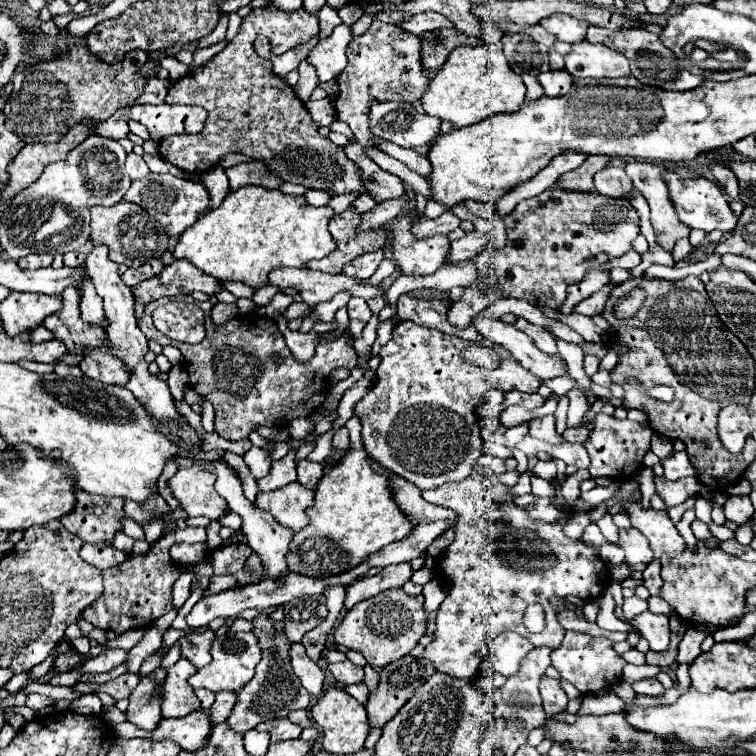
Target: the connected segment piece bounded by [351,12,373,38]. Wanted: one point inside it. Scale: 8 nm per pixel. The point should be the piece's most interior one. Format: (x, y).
(362, 25)

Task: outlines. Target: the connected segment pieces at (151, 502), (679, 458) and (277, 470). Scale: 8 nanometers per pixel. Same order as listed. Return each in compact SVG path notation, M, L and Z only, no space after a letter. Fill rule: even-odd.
M159 493L151 495L143 503L125 499L125 515L131 517L133 521L137 521L137 523L149 521L149 519L159 519L159 517L163 517L161 513L167 513L167 511L169 511L169 505L165 503L165 499Z
M675 451L669 459L663 459L661 463L663 463L663 469L665 469L663 477L667 477L671 481L677 481L681 477L693 477L693 475L697 475L695 469L693 469L693 465L691 465L691 461L689 461L689 455L685 451L681 451L681 453Z
M289 449L289 453L283 459L273 461L271 471L257 481L259 491L271 491L271 489L279 489L291 481L297 479L297 471L295 471L295 449Z

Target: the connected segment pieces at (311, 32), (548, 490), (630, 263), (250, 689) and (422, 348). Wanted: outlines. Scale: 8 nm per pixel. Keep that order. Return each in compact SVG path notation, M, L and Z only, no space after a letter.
M273 5L251 9L251 13L243 17L239 33L223 51L207 65L191 69L171 83L165 103L199 105L205 107L209 115L201 133L165 137L159 143L159 155L181 171L199 175L213 169L223 155L243 153L249 159L263 161L269 167L269 173L283 181L299 183L307 189L327 191L329 195L367 193L359 165L345 155L343 147L337 147L329 137L319 135L317 125L311 121L293 87L277 77L271 69L271 61L259 57L253 47L255 39L261 35L269 39L273 55L283 55L285 51L311 41L317 33L319 21L305 9L295 13L283 13Z
M533 474L530 476L531 481L531 493L537 497L546 497L553 499L556 496L556 491L552 485L540 477Z
M629 251L629 253L625 253L623 257L613 259L613 261L611 261L611 267L625 267L625 269L633 269L633 267L637 267L639 263L641 263L641 255L639 255L637 251Z
M257 615L251 619L251 623L253 623L253 633L257 637L257 645L261 649L261 661L257 665L253 679L237 691L237 703L227 719L227 725L239 733L247 733L255 729L259 723L265 723L269 719L283 719L291 711L307 709L311 701L307 689L301 685L299 677L295 677L293 673L293 667L289 661L291 641L287 639L285 631L277 631L275 621L271 621L269 615Z
M399 321L393 329L393 339L381 347L381 365L377 369L377 383L355 405L355 413L359 415L363 425L361 437L365 451L385 469L411 481L421 491L437 489L445 483L455 483L455 481L459 483L471 475L475 461L483 455L481 427L477 423L475 409L483 401L483 395L489 389L501 387L501 391L519 389L525 393L535 393L541 385L539 379L527 369L523 369L517 361L515 369L513 367L485 369L469 365L469 361L463 359L465 349L467 341L457 335L445 335L437 329L427 329L411 321Z

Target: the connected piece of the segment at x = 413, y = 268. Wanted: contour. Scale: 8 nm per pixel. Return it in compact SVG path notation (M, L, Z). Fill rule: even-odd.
M415 213L405 215L391 227L393 259L405 275L425 277L451 263L451 243L447 237L431 237L427 241L417 241L411 235L413 217Z

